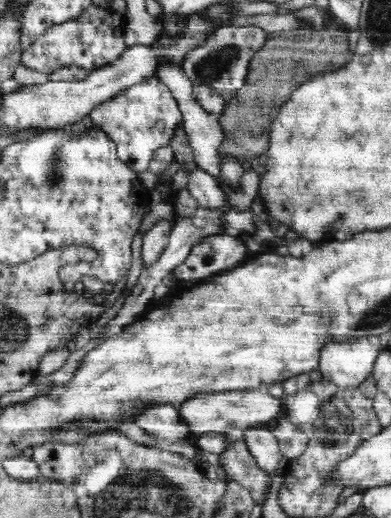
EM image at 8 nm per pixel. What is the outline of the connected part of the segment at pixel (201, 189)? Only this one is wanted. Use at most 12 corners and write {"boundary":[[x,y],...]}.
{"boundary":[[199,168],[186,186],[208,209],[227,206],[219,181]]}

